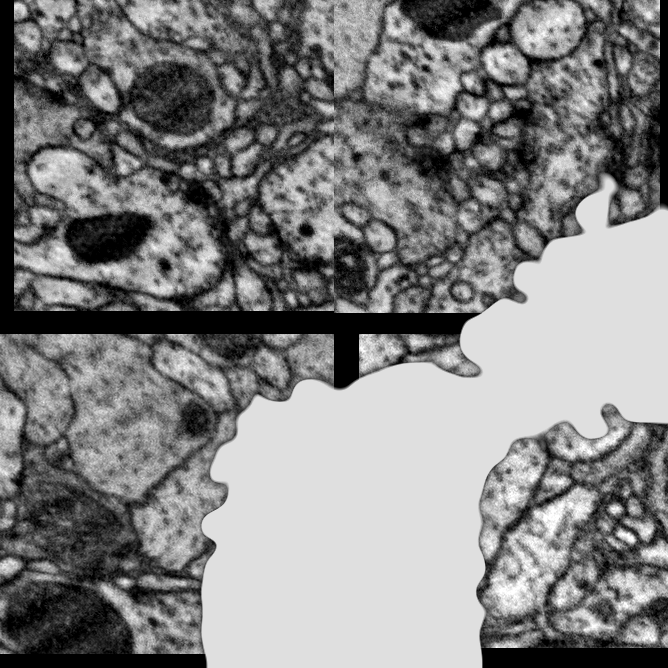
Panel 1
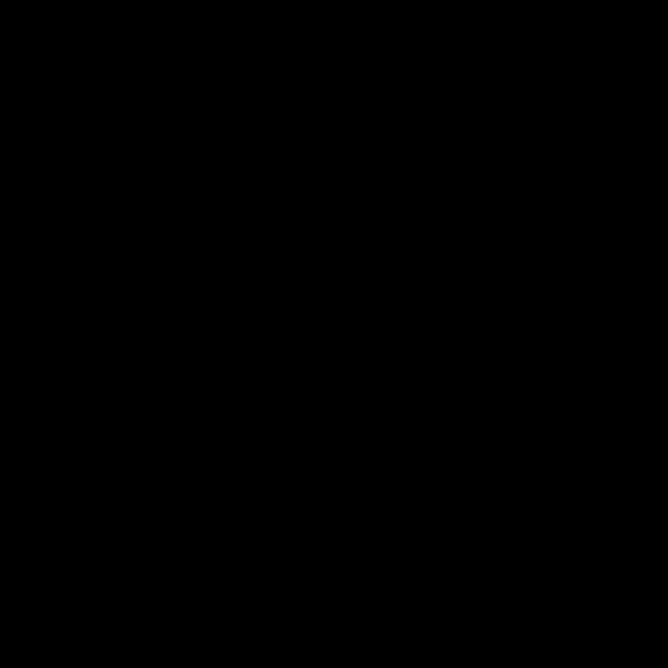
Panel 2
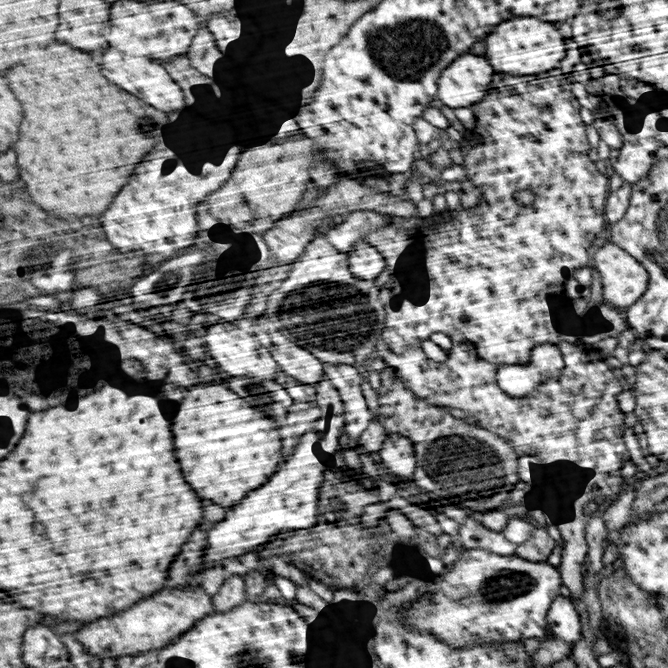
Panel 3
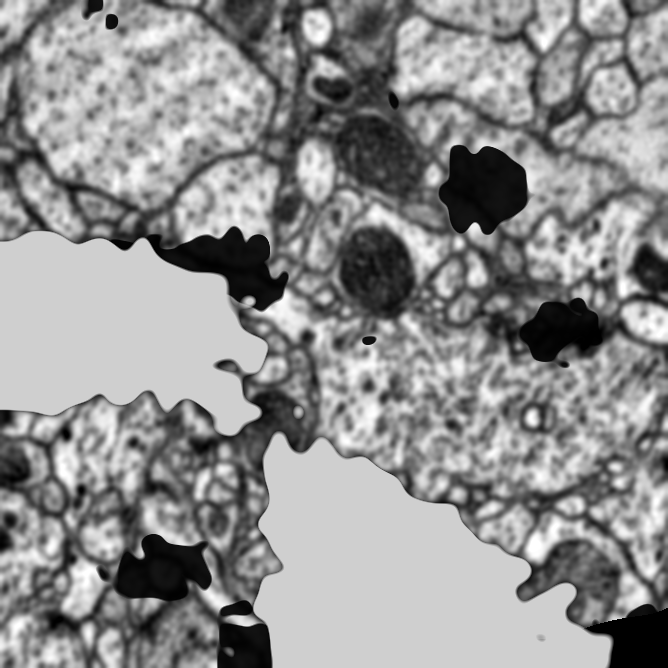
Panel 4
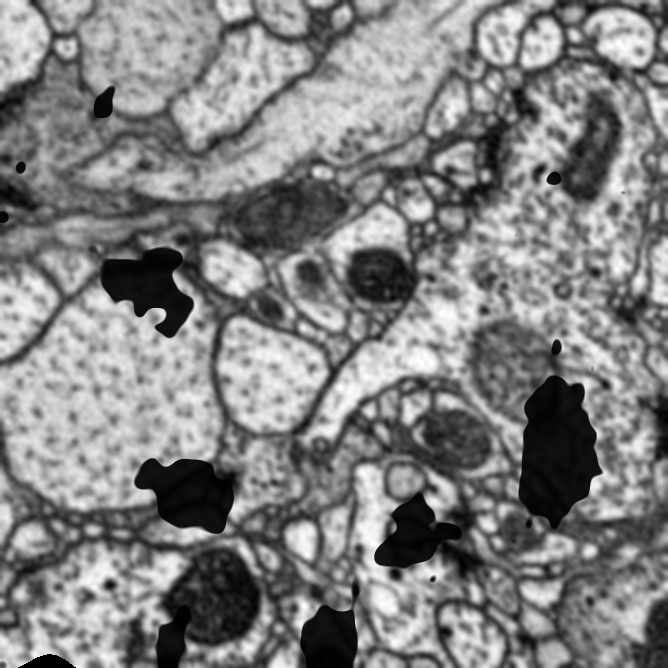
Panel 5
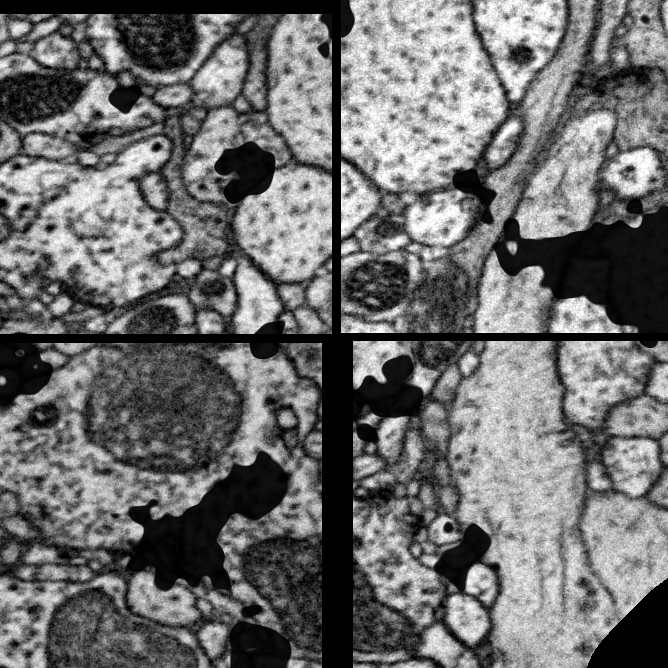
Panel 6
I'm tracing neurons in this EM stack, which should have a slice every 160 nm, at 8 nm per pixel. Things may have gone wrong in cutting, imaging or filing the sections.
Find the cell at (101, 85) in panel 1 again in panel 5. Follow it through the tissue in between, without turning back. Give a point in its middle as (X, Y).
(414, 405)

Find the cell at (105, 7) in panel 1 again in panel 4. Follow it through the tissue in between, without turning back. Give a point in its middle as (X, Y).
(274, 424)

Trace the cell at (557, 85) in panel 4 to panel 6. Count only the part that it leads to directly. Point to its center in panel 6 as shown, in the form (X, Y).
(640, 415)

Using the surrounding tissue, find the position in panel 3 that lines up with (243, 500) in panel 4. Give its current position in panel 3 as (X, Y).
(515, 513)

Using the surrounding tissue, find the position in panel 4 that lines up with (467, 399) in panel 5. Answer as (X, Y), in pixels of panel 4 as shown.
(310, 414)

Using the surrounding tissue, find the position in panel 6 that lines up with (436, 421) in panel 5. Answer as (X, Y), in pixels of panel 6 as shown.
(177, 321)

